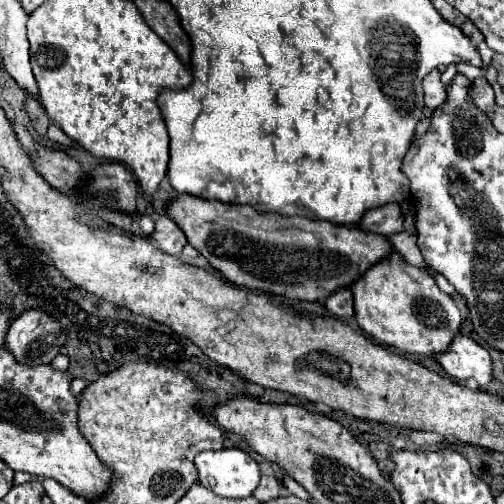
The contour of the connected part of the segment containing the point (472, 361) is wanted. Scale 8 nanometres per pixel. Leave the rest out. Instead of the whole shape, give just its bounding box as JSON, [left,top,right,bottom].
[434,336,492,388]

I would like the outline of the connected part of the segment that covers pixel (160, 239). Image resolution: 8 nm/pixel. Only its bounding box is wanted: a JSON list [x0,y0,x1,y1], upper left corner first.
[152,216,188,256]

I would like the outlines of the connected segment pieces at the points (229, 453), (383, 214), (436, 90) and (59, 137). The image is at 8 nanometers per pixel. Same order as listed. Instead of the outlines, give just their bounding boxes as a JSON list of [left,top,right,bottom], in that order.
[[196,448,260,498],[358,204,404,238],[422,70,446,110],[47,125,74,148]]

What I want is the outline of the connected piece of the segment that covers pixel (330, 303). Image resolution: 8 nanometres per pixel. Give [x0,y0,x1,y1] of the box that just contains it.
[326,288,354,318]

